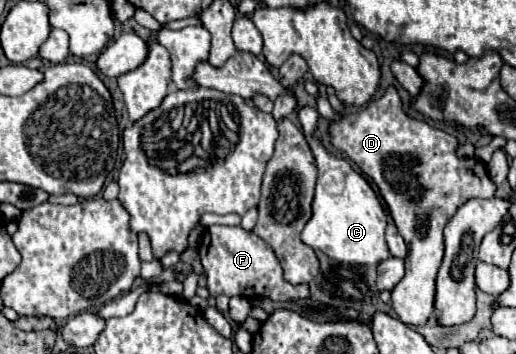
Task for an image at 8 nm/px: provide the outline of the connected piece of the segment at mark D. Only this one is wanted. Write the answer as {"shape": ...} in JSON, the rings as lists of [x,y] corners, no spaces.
{"shape":[[[393,85],[379,99],[371,99],[365,109],[341,113],[339,121],[329,121],[329,137],[379,187],[399,235],[409,245],[405,277],[391,291],[391,305],[403,323],[425,325],[433,313],[433,291],[443,259],[445,225],[469,199],[495,197],[497,187],[489,177],[487,165],[477,157],[457,155],[457,137],[409,117]]]}

